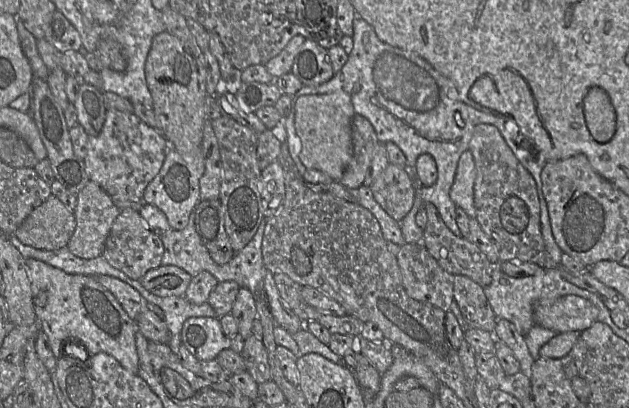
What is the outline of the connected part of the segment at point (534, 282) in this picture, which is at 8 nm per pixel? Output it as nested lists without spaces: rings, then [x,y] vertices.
[[[499,266],[494,267],[493,279],[490,285],[484,287],[485,295],[496,315],[497,319],[505,319],[515,325],[519,333],[524,337],[535,325],[533,308],[539,299],[557,299],[566,295],[577,295],[589,300],[599,310],[606,308],[601,298],[586,289],[565,280],[556,268],[544,268],[540,273],[527,277],[511,277],[505,274]]]

